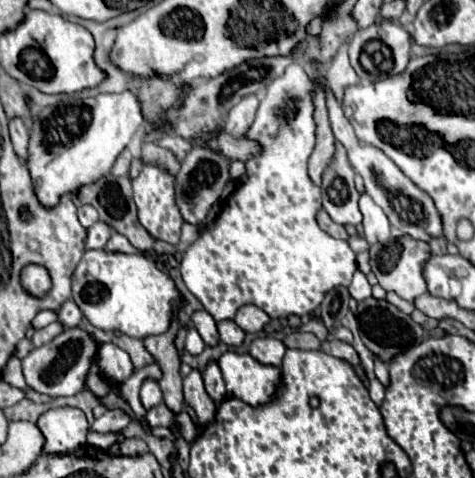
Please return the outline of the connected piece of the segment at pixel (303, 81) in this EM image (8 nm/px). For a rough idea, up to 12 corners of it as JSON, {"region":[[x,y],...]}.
{"region":[[291,63],[247,181],[179,265],[215,319],[313,313],[357,269],[319,229],[313,83]]}

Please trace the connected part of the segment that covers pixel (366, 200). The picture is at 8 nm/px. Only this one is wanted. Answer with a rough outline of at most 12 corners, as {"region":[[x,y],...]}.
{"region":[[367,193],[361,195],[363,233],[369,245],[389,239],[389,221]]}

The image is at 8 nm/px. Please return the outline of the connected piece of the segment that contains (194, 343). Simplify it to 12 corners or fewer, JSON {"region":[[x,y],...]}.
{"region":[[193,325],[187,329],[187,351],[197,355],[203,351],[201,335]]}

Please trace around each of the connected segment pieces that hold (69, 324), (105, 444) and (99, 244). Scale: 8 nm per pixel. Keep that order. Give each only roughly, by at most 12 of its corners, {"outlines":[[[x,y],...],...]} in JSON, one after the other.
{"outlines":[[[65,301],[57,321],[63,329],[81,327],[83,315],[73,301]],[[89,431],[87,443],[99,449],[109,449],[115,441],[123,441],[119,433]],[[105,221],[87,229],[87,249],[103,249],[113,229]]]}

